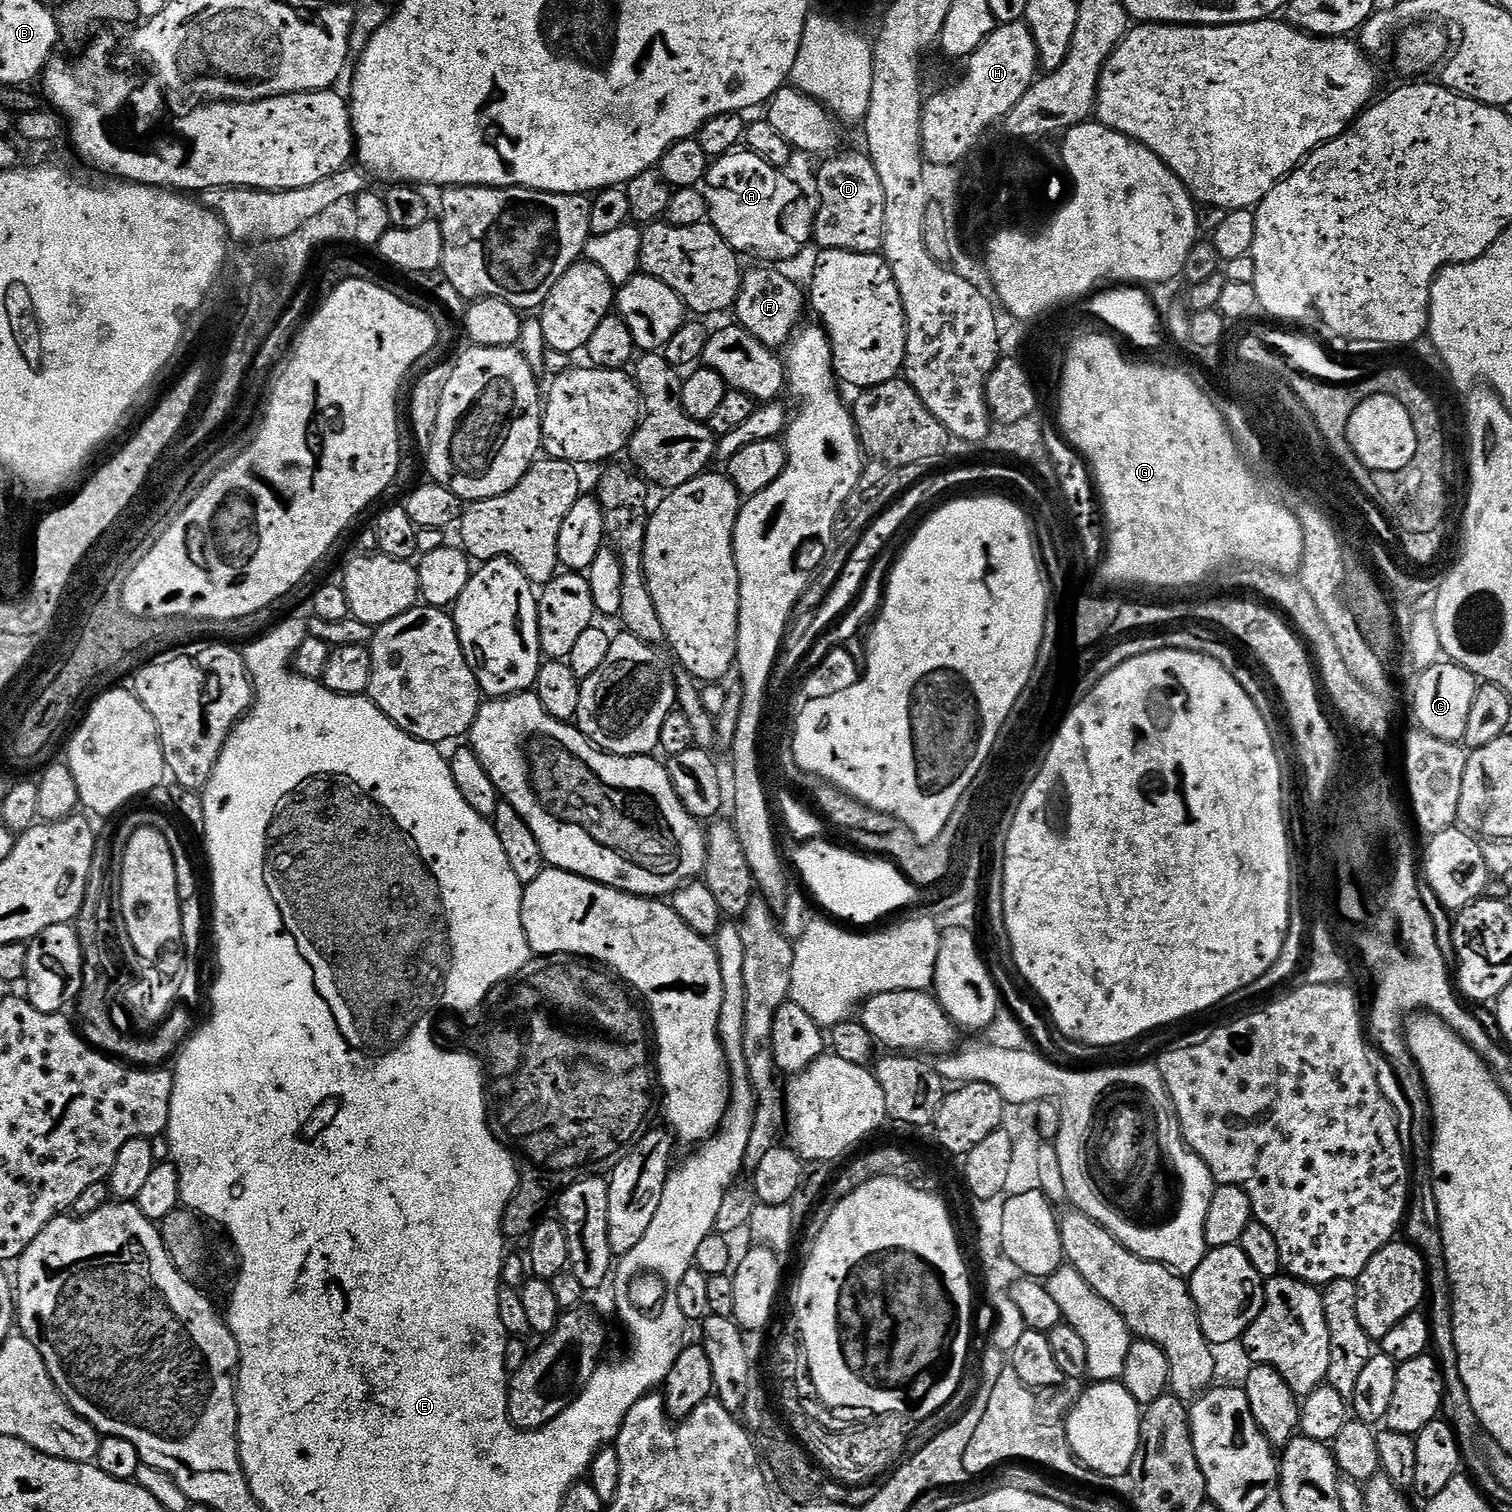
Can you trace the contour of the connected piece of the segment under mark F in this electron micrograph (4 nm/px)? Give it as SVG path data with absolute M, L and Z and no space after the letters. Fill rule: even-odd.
M756 266L743 273L734 305L735 323L746 329L758 342L773 350L780 350L791 340L801 323L800 314L806 306L806 296L784 272L775 272L772 266ZM800 320L800 321L799 321Z

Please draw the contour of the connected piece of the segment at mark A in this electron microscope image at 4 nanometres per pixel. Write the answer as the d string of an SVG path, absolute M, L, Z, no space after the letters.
M733 150L713 159L702 181L708 204L707 223L722 234L736 253L757 256L760 262L792 260L814 240L813 201L811 204L803 190L780 172L783 171L763 160L759 152Z

